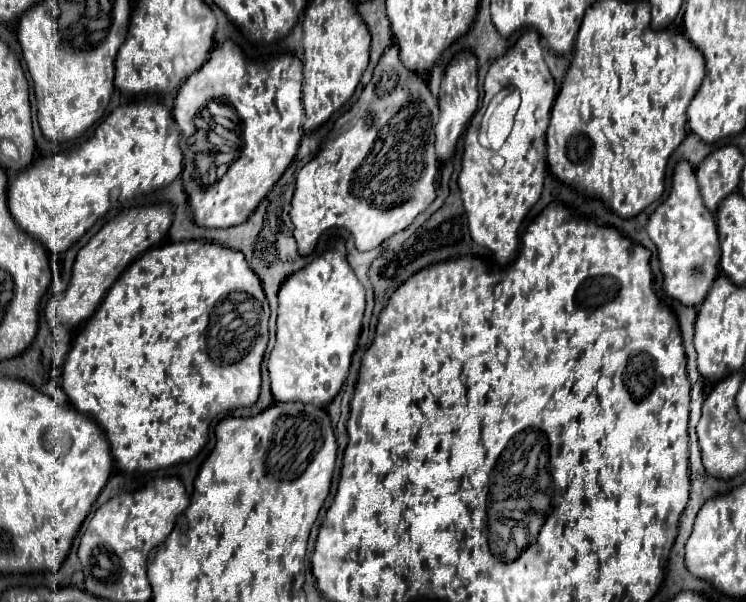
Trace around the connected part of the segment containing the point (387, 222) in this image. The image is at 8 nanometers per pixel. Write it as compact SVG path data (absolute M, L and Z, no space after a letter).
M391 46L379 60L379 66L375 66L373 78L363 88L361 98L335 122L323 150L297 174L291 220L295 224L293 236L297 240L299 254L311 254L321 234L331 228L347 230L355 238L355 248L359 252L367 252L381 246L393 234L405 230L421 212L425 212L435 200L435 180L439 174L439 160L433 154L437 118L437 98L429 92L427 82L407 70L399 60L397 46Z

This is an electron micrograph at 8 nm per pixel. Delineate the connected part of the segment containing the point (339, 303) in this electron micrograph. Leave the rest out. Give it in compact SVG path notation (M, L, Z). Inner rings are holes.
M343 240L287 278L279 290L277 340L267 364L273 398L327 406L347 380L363 312L365 288L347 264Z

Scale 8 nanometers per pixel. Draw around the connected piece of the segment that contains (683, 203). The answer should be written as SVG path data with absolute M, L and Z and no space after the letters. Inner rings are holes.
M681 160L677 164L671 194L651 214L647 232L657 246L665 294L683 306L699 306L719 276L719 236L713 214L703 206L695 170L689 162Z

